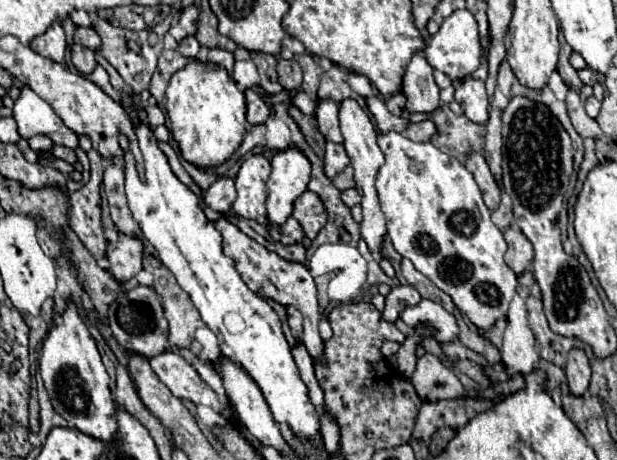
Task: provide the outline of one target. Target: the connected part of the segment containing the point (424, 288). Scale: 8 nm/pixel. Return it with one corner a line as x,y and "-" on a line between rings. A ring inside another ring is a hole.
402,260
402,274
404,274
404,278
408,280
408,284
412,284
418,292
420,292
420,296
422,298
428,298
428,300
432,300
432,302
438,302
438,304
450,304
450,298
442,292
442,290
438,290
424,274
420,274
414,266
412,266
412,262
410,260

